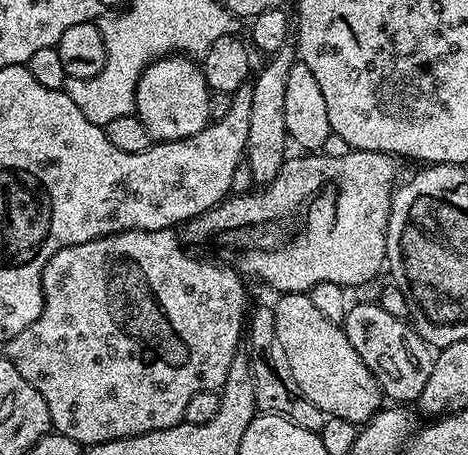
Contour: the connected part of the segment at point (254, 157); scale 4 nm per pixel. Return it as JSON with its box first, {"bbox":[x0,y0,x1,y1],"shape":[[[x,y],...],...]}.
{"bbox":[244,46,295,185],"shape":[[[286,46],[272,53],[269,60],[261,68],[261,73],[254,75],[251,80],[253,94],[251,96],[251,123],[247,129],[247,146],[245,147],[244,163],[251,170],[254,185],[270,184],[285,165],[287,153],[291,148],[287,118],[283,118],[283,97],[287,86],[287,73],[295,63],[295,52]]]}

